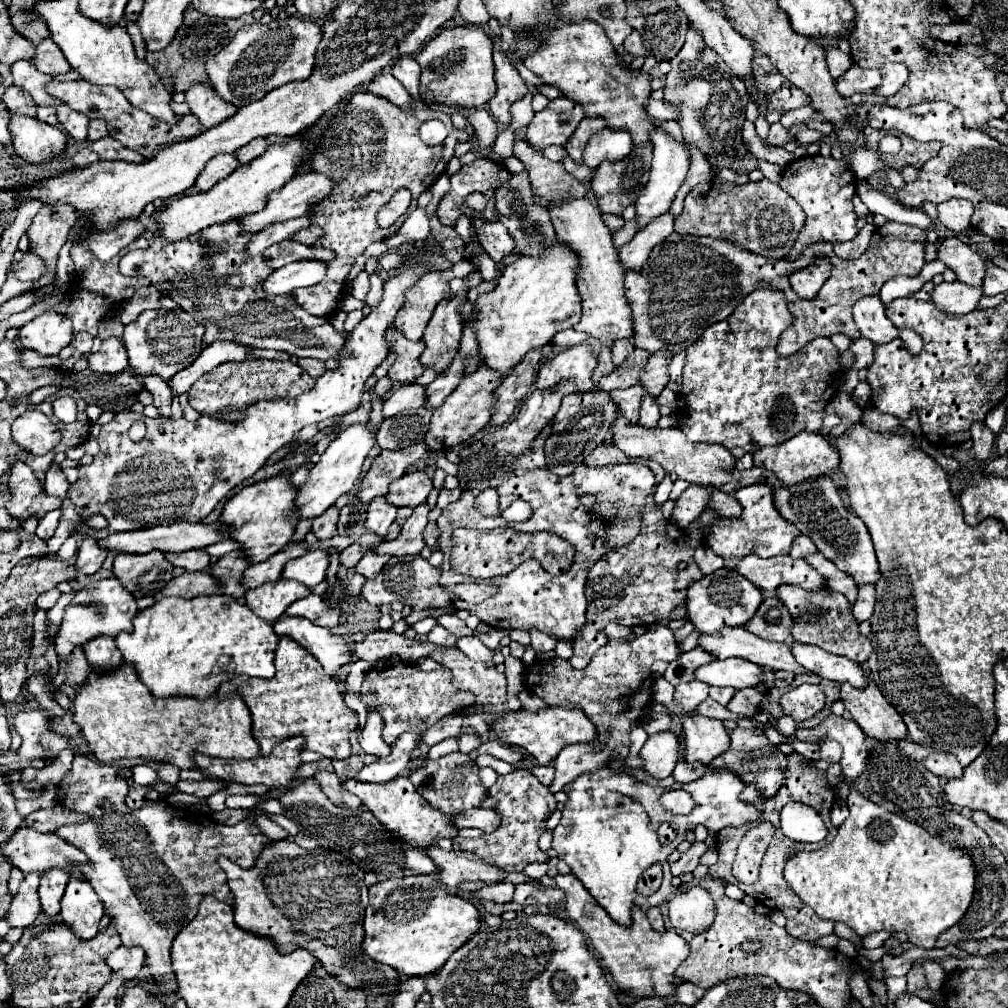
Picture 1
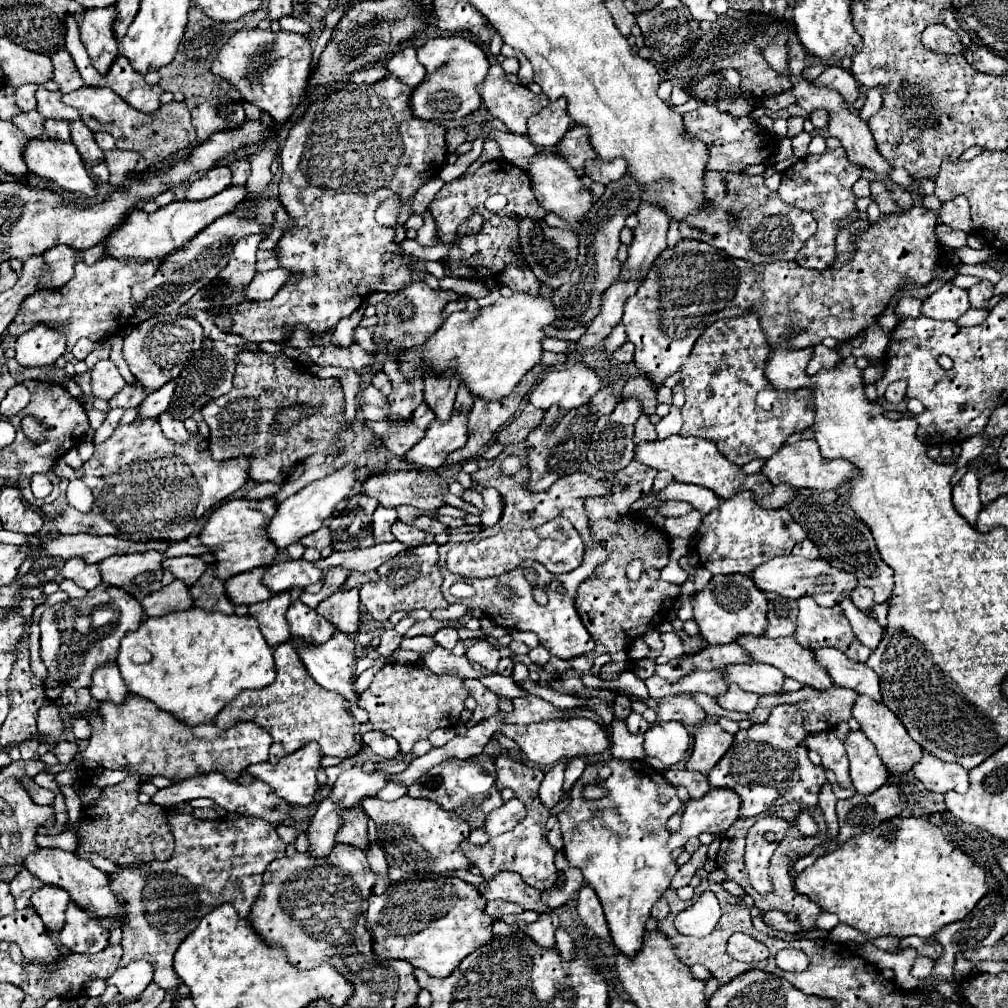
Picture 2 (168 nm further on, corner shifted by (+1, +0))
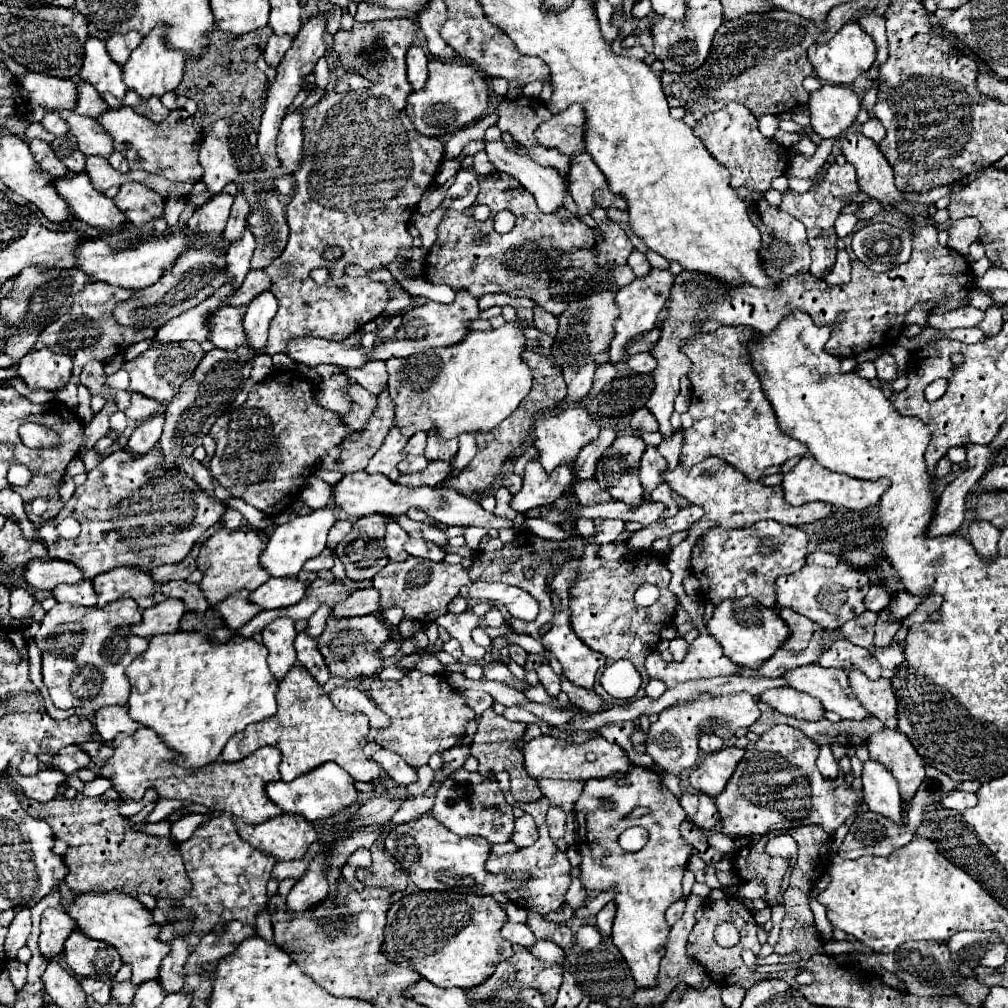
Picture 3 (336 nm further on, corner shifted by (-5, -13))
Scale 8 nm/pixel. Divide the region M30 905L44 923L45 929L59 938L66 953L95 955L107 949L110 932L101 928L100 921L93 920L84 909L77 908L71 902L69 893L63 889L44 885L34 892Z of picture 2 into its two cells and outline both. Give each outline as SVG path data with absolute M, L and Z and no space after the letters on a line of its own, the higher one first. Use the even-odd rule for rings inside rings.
M44 885L34 892L30 905L44 923L45 929L52 935L56 935L65 925L67 907L70 902L69 893L63 889Z
M70 902L63 929L56 933L64 951L71 954L95 955L107 949L110 932L101 928L84 909Z

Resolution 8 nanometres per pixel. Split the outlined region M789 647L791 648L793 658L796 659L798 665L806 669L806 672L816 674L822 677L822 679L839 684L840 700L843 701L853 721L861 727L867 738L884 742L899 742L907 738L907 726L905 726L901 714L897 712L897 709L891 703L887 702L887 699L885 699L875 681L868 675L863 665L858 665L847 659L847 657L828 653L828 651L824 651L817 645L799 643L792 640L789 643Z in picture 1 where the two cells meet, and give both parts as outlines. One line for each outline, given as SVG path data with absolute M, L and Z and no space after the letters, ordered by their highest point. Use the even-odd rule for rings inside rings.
M792 640L789 643L793 658L806 672L822 677L837 684L848 682L852 687L863 688L867 685L867 670L863 665L843 657L828 653L817 645L799 643Z
M870 675L863 688L852 687L848 682L839 684L840 700L867 738L877 741L899 742L907 738L907 726L897 709L887 702Z

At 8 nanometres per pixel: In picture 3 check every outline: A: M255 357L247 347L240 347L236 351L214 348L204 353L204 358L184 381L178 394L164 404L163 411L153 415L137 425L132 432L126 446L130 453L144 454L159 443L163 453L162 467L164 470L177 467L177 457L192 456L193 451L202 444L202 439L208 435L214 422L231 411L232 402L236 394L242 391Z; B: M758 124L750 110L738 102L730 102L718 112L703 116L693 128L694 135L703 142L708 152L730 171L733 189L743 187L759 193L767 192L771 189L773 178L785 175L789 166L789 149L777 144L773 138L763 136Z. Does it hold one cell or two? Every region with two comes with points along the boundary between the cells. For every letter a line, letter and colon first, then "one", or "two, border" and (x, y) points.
A: two, border (162, 411), (164, 418), (161, 435), (158, 439), (159, 442)
B: one

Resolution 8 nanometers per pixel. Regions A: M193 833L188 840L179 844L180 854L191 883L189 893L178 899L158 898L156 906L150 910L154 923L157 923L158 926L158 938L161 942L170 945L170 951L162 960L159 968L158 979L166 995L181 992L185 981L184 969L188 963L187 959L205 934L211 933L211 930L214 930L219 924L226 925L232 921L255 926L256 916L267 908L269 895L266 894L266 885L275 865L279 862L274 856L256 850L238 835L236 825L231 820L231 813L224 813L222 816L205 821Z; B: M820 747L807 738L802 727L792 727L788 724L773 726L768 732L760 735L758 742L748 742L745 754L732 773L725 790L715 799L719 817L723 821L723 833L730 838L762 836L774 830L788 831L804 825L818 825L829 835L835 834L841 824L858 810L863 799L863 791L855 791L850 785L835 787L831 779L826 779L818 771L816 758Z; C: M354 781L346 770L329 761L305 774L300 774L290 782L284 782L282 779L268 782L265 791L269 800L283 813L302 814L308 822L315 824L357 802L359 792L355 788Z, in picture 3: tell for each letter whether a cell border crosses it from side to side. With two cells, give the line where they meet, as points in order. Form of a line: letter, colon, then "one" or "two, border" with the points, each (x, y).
A: one
B: one
C: one

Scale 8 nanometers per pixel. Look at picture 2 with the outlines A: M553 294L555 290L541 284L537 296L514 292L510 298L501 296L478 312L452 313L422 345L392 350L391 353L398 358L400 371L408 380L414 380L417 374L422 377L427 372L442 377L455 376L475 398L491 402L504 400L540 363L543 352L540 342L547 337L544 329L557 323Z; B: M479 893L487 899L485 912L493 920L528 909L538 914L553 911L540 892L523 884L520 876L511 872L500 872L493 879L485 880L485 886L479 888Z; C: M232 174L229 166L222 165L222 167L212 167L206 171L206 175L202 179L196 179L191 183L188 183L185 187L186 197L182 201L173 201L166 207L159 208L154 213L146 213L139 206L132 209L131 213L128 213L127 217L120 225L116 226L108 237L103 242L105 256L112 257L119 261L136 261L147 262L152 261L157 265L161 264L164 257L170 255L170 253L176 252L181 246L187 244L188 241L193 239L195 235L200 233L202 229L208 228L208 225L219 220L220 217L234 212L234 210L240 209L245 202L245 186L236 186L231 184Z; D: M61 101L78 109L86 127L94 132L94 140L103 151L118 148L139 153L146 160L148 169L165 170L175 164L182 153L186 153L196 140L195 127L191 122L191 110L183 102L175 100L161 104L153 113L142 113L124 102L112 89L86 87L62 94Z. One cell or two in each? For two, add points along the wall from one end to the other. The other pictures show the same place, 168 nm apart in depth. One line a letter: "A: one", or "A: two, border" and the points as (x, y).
A: one
B: two, border (487, 901), (490, 899), (508, 900), (519, 904), (525, 909)
C: two, border (230, 183), (221, 191), (207, 198), (184, 200)
D: two, border (94, 133), (97, 131), (107, 132), (113, 138), (115, 147)

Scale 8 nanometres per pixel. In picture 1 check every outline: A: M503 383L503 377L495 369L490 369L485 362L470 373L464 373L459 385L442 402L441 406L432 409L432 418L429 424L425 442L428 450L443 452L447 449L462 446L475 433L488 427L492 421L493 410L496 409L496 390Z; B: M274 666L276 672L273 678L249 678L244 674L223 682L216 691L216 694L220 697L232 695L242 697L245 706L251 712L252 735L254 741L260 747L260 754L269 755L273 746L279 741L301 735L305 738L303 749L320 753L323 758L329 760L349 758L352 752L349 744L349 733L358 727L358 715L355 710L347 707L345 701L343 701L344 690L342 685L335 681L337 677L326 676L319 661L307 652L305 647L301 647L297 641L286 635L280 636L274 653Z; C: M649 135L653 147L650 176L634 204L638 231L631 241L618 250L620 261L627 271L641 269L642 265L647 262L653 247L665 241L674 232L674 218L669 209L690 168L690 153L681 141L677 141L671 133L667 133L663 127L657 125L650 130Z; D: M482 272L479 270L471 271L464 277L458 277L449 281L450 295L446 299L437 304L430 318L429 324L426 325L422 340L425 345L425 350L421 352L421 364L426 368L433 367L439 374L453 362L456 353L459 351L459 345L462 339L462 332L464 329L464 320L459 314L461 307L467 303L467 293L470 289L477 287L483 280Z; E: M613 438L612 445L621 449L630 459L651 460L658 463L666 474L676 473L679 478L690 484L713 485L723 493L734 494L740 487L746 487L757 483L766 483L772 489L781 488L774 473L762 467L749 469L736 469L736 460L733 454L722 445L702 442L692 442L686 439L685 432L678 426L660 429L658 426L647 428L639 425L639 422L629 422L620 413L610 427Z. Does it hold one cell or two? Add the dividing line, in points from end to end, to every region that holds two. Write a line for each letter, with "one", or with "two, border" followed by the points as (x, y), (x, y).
A: one
B: one
C: two, border (668, 212), (665, 211), (659, 214), (645, 226), (638, 228)
D: one
E: one

